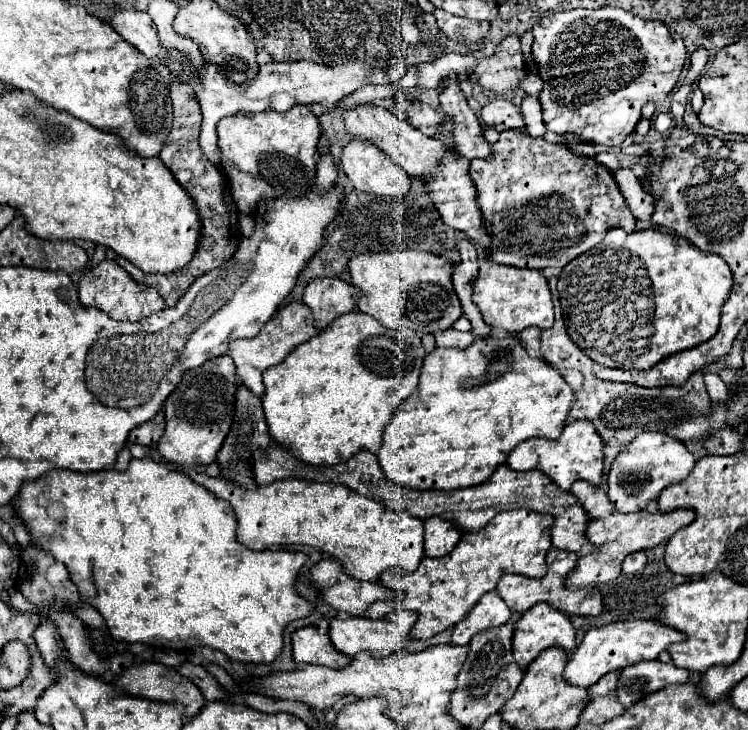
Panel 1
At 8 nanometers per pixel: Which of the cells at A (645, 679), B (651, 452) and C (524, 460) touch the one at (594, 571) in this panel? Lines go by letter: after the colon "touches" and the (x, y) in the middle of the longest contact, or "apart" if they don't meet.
A: apart
B: touches (616, 508)
C: touches (586, 481)

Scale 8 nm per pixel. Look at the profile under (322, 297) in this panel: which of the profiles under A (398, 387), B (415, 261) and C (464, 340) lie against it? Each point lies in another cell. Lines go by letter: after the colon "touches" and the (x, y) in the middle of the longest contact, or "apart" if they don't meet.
A: touches (336, 318)
B: touches (358, 289)
C: apart

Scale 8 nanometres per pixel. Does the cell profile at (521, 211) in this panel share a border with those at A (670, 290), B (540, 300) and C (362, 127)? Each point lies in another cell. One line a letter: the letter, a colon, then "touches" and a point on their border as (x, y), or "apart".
A: touches (597, 244)
B: touches (514, 266)
C: touches (478, 206)

